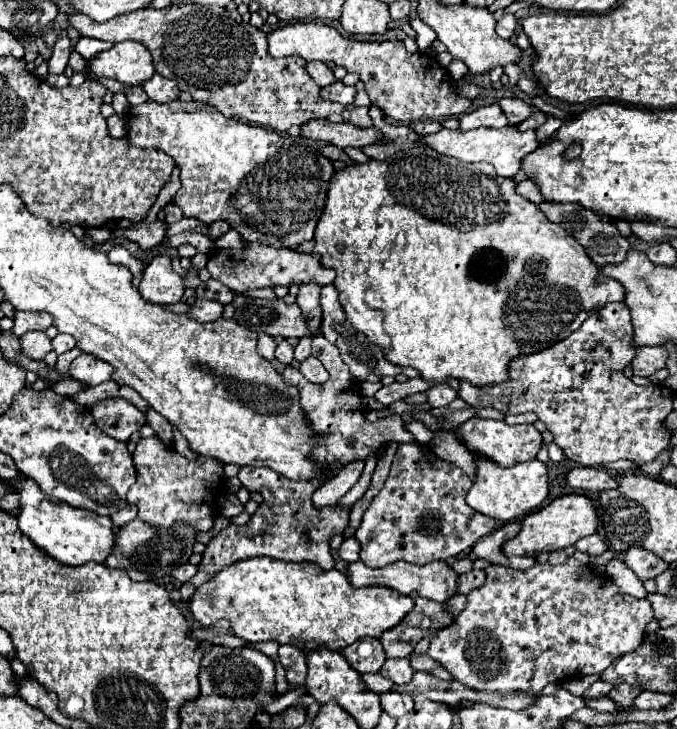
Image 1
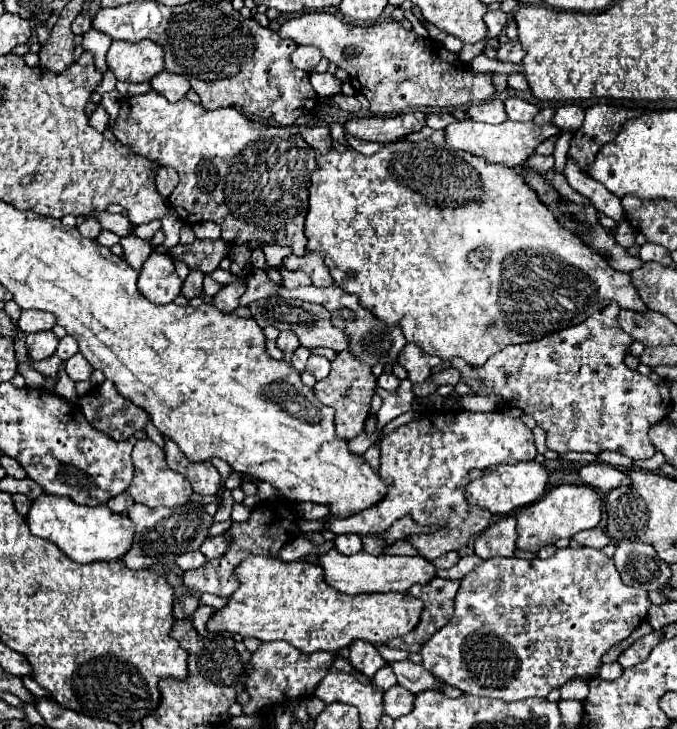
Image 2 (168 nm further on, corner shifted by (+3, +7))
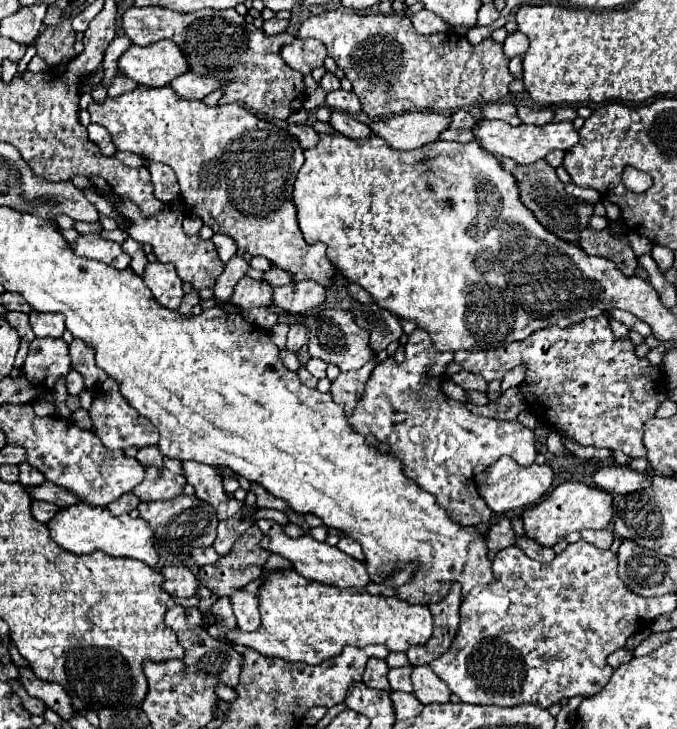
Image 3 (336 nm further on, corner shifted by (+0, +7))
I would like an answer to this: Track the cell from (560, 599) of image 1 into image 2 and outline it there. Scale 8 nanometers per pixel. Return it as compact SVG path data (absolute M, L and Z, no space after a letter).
M579 547L579 549L559 549L553 557L549 559L519 559L519 557L491 557L487 561L483 561L483 565L479 565L477 569L473 569L471 573L467 573L461 579L461 587L457 591L455 597L455 613L451 617L451 621L439 629L439 633L435 633L435 637L431 637L431 641L427 641L427 645L423 645L421 649L421 657L423 657L423 667L427 671L431 671L441 683L451 685L461 689L467 695L475 695L475 697L491 697L491 699L501 699L501 701L517 701L517 699L529 699L529 697L547 697L549 691L563 687L565 683L573 681L573 679L595 679L599 675L601 669L601 657L617 643L621 643L623 639L627 639L631 635L631 631L641 625L647 617L647 611L651 607L651 601L647 597L647 593L643 593L643 589L631 589L627 585L623 585L619 571L613 565L613 559L607 557L603 551L599 549L591 549L591 547Z

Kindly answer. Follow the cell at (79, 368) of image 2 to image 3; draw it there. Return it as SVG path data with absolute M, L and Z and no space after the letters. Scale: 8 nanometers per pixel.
M70 369L68 377L66 377L66 387L68 387L70 395L78 395L84 389L84 377L78 371Z

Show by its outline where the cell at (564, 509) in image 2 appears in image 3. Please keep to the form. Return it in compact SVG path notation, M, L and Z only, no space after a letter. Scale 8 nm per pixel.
M562 483L558 485L544 501L540 501L534 507L528 507L522 513L522 523L524 523L524 533L534 539L536 543L542 543L544 547L552 547L558 541L566 539L568 533L572 531L582 531L582 529L604 529L610 519L612 519L612 495L598 489L598 487L588 487L584 483Z

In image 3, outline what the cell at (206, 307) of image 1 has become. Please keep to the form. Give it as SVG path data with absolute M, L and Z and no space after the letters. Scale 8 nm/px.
M242 277L234 289L232 303L242 309L268 307L272 303L272 289L266 281L256 281L252 277Z

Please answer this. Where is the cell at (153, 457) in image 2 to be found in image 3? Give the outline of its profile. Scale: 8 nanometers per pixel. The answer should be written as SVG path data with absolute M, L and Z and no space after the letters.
M144 467L144 481L132 491L140 501L164 501L172 499L184 493L186 487L186 477L184 475L174 475L164 467Z

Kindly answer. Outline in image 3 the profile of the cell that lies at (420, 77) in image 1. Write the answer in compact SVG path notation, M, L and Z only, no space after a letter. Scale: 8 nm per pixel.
M324 11L304 21L298 29L298 37L318 39L326 45L328 55L346 73L346 79L350 79L354 93L362 103L362 111L370 117L386 117L422 109L452 111L494 103L508 93L508 85L514 79L508 71L510 59L502 53L500 43L484 39L474 47L466 41L466 37L460 37L456 33L420 35L406 15L358 15L350 11Z

